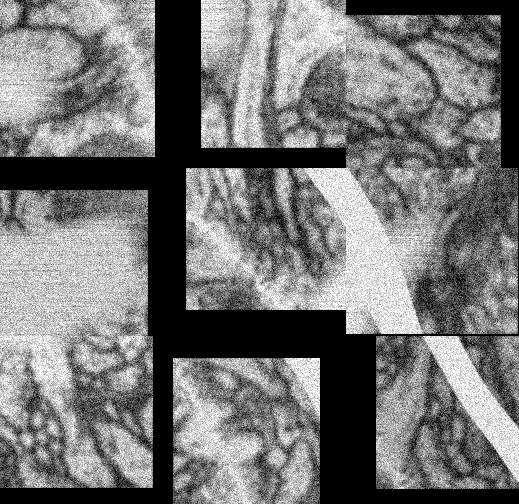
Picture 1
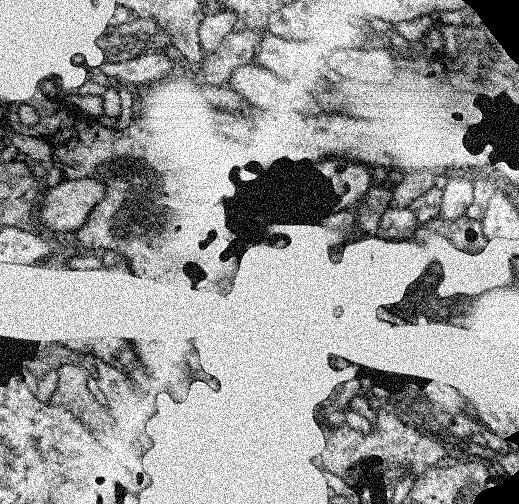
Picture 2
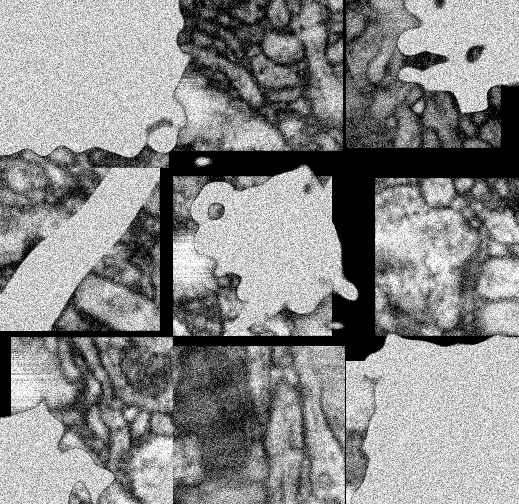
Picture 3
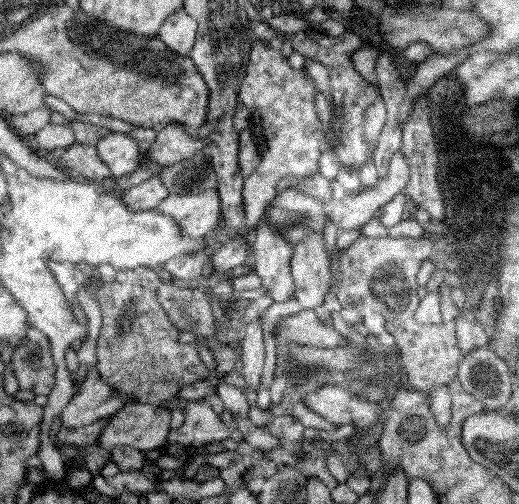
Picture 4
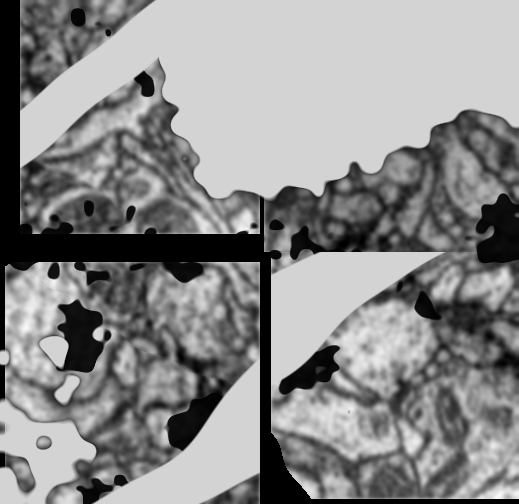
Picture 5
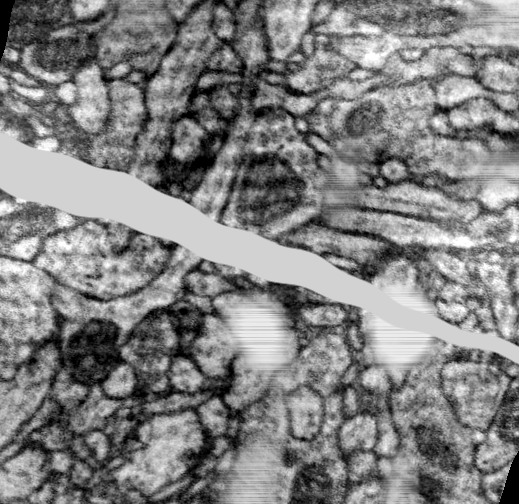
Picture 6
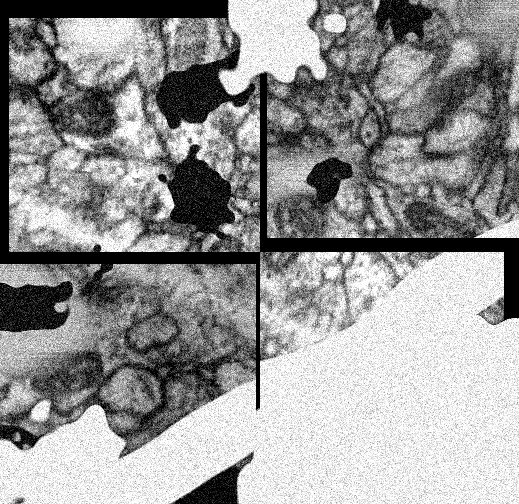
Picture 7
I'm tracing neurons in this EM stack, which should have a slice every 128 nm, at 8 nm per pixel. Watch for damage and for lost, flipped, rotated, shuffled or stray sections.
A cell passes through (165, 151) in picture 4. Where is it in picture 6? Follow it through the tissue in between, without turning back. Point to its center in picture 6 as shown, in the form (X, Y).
(81, 257)

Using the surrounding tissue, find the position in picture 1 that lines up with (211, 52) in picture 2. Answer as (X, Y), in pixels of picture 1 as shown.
(484, 121)

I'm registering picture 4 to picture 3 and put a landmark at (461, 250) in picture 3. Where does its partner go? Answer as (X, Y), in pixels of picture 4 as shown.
(412, 450)

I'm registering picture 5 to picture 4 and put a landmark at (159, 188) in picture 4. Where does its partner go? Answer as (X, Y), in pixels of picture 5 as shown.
(468, 262)

